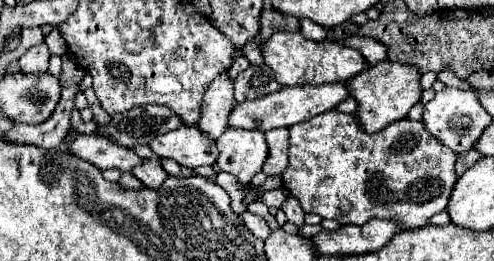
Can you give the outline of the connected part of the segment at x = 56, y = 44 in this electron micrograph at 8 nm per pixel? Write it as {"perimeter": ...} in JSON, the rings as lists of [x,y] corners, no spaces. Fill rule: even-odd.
{"perimeter":[[[53,28],[49,36],[45,36],[45,42],[47,42],[47,46],[49,46],[51,54],[57,54],[57,56],[63,56],[63,52],[67,52],[67,46],[65,46],[65,40],[61,38],[61,34],[59,34],[59,30],[57,30],[57,28]]]}

